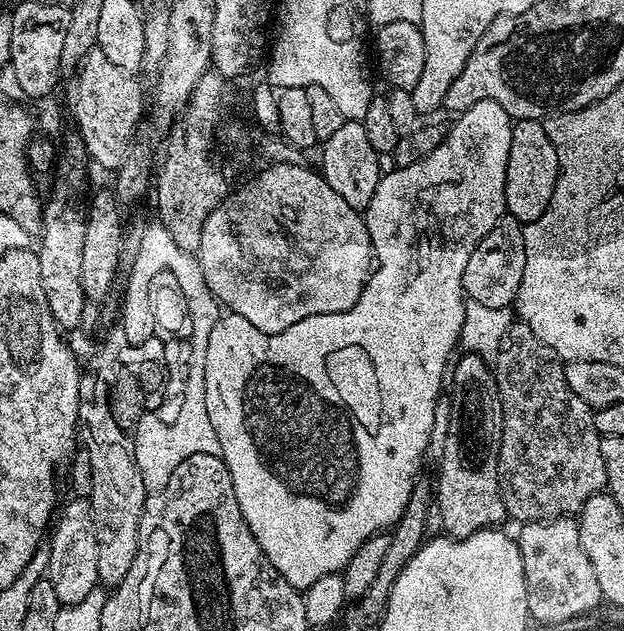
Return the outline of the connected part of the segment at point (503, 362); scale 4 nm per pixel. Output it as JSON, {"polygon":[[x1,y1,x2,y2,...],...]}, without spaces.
{"polygon":[[514,322,505,334,494,359,496,385,502,402,502,438,498,450,498,478,504,510,519,522,557,520,559,516,579,513,591,496,608,486,608,475,600,449,601,434,594,426,594,409,566,382,565,361,539,340,523,322]]}

